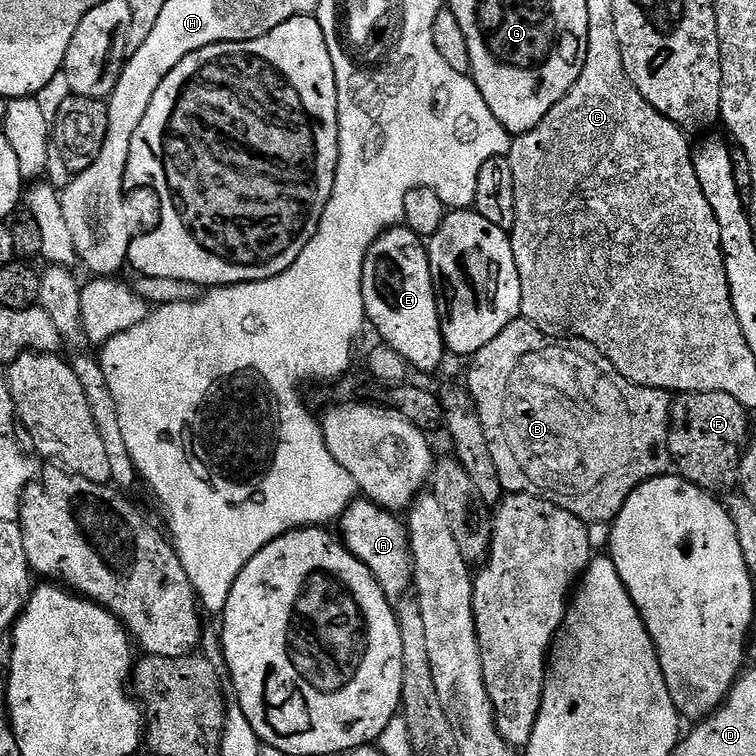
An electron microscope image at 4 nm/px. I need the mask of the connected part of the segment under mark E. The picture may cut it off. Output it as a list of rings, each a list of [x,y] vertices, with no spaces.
[[[407,226],[389,228],[383,232],[366,254],[366,262],[362,270],[362,298],[364,299],[364,314],[369,325],[376,327],[379,339],[388,344],[413,369],[420,372],[432,372],[446,357],[444,339],[440,333],[440,311],[436,301],[436,287],[430,274],[430,258],[425,241],[414,234]]]

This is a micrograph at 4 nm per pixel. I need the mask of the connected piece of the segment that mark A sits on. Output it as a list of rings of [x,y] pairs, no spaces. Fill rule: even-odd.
[[[357,498],[340,517],[338,527],[338,535],[350,554],[361,560],[370,570],[370,574],[374,574],[386,598],[393,602],[403,601],[414,584],[412,546],[408,540],[405,521],[367,498]]]

